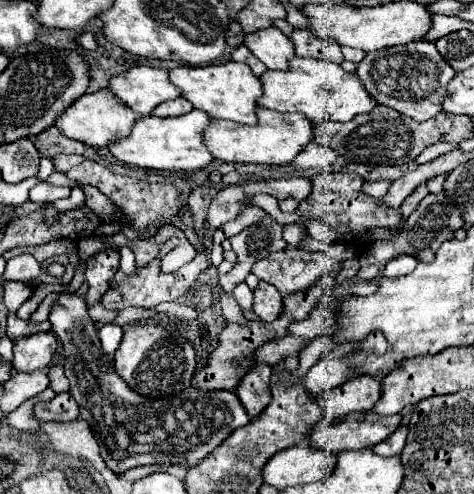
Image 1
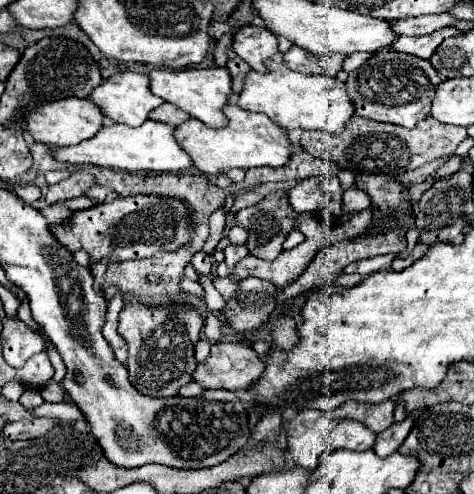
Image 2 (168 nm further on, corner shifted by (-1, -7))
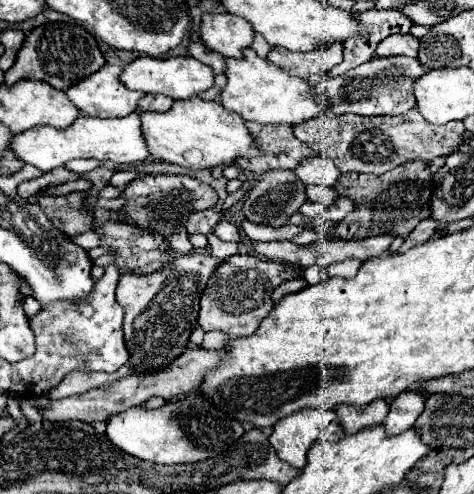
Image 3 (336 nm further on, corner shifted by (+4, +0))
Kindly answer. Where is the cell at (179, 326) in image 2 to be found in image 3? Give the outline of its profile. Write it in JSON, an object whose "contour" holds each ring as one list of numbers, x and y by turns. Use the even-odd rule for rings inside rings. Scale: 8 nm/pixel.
{"contour":[[184,254,154,274,122,274,118,282,118,304,124,308,124,338,130,352,128,368,132,374,158,372,186,350,188,338,196,326,200,296,212,272,222,264,210,254]]}

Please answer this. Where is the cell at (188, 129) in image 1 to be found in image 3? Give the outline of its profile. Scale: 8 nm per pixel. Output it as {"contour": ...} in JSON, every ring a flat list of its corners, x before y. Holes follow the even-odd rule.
{"contour":[[132,112,124,118,90,118,80,116,70,128,56,130,52,126,38,126,12,138,10,148,20,160,36,166,42,172,52,172,64,166,72,158,94,158,100,162,114,162,118,166,140,164,150,158,148,144,144,144,144,132,140,132,140,114]]}

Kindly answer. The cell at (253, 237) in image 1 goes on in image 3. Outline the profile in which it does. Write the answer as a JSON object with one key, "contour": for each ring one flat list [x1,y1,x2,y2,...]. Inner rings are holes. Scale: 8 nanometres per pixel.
{"contour":[[270,170,260,176,254,188,248,192,248,198,242,206,244,216,254,224,268,224,268,226,284,226,292,214,300,210,306,202,304,182,298,180,294,170]]}

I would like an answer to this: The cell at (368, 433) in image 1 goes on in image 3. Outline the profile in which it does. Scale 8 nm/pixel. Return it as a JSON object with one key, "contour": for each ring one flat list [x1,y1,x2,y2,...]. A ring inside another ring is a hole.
{"contour":[[302,408,290,416,280,418,274,424,274,430,270,434,270,444,274,446,276,454,280,460,292,464,294,468,304,468,307,462,308,448,316,442,316,440,330,440,330,442,340,442,342,438,346,438,344,428,338,422,338,416,334,410,318,410,318,408]]}

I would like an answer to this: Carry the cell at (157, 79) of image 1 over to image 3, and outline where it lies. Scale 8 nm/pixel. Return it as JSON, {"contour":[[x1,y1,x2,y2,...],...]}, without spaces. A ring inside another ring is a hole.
{"contour":[[102,66,96,74,80,80,66,90,70,102,84,112,84,116,122,118,138,108,144,92,128,90,120,82,122,66]]}

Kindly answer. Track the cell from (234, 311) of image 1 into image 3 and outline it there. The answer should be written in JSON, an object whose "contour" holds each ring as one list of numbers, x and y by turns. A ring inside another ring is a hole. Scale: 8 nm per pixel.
{"contour":[[142,176,132,180,124,188,120,198,124,200,124,206,118,210,120,220,136,226,142,232,148,230,158,234,162,238,164,252,174,254,170,238,176,232,176,228,184,226,190,214,212,208,218,200,218,194,208,184,202,184,200,180,194,180,190,176]]}

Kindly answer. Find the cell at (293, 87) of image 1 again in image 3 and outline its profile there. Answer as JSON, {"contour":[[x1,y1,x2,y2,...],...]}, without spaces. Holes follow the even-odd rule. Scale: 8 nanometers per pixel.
{"contour":[[252,48,244,50,244,58,226,58,228,84,220,94,224,108,238,112,244,120,256,120,260,124,290,124,296,126,304,120,316,118,326,110,326,104,316,100,312,84,304,78,282,72,280,66,260,58]]}

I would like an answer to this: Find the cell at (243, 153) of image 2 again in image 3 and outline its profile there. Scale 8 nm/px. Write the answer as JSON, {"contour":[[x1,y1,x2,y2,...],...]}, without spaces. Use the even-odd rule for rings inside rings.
{"contour":[[178,100,168,112,140,112,142,132,150,154,158,160,178,164,190,170,212,170,216,166,234,164,238,158,260,156,260,146,240,114,224,110,218,100]]}

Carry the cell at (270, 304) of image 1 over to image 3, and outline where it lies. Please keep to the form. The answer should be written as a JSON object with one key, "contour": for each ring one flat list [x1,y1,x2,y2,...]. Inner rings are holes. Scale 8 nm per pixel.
{"contour":[[236,254,228,262,224,262,208,280,208,286,200,298,198,324,204,330,220,330,230,338,252,336,252,332,256,332,256,328,260,326,260,320,264,320,264,316,268,316,268,312,272,310,270,296,274,288,296,276,300,274,290,266,258,260,256,256,248,254]]}

